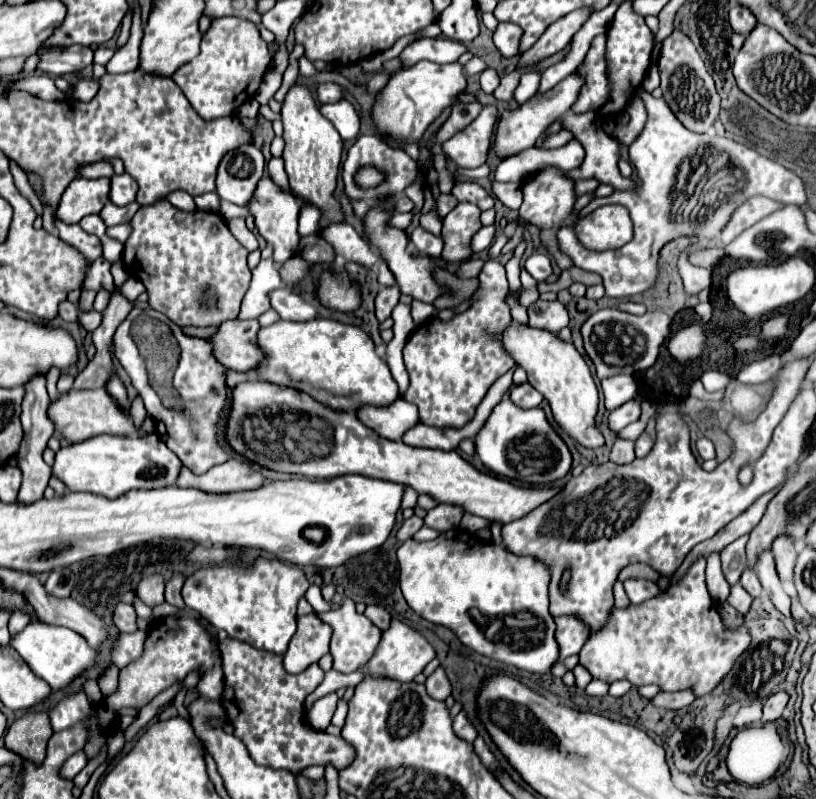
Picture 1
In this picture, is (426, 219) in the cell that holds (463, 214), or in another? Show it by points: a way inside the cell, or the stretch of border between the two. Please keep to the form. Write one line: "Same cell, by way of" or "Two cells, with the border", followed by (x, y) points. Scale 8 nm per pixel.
Two cells, with the border (440, 236), (442, 230), (442, 219)

